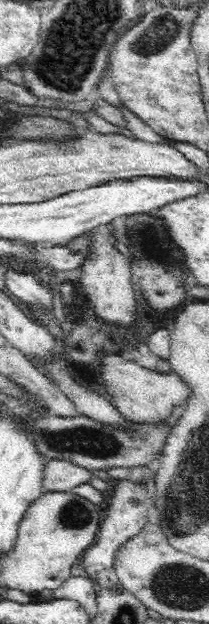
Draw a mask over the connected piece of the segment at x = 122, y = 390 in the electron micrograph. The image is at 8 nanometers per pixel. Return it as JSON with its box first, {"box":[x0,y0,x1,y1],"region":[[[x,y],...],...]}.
{"box":[99,354,187,423],"region":[[[103,354],[99,358],[99,376],[103,388],[109,396],[118,416],[131,423],[152,423],[163,421],[170,416],[170,408],[175,403],[185,404],[187,389],[179,383],[174,374],[160,376],[155,371],[145,369],[133,361],[119,358],[117,354]]]}

